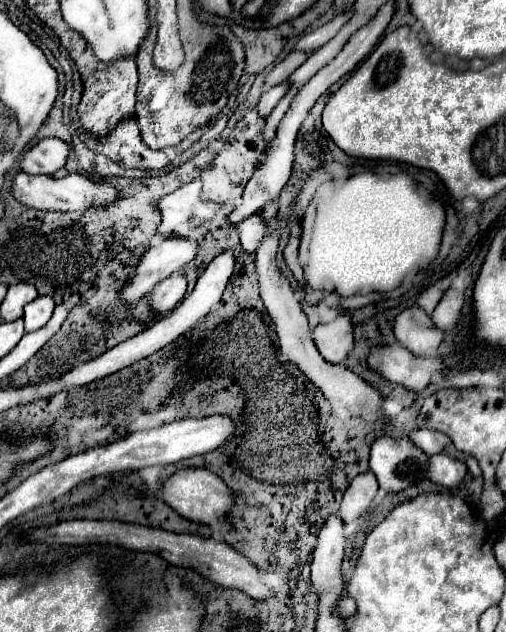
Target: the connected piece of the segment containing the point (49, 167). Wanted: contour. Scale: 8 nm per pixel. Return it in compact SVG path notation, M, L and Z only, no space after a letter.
M43 139L21 161L21 171L29 175L53 175L63 169L69 157L69 147L61 139Z

